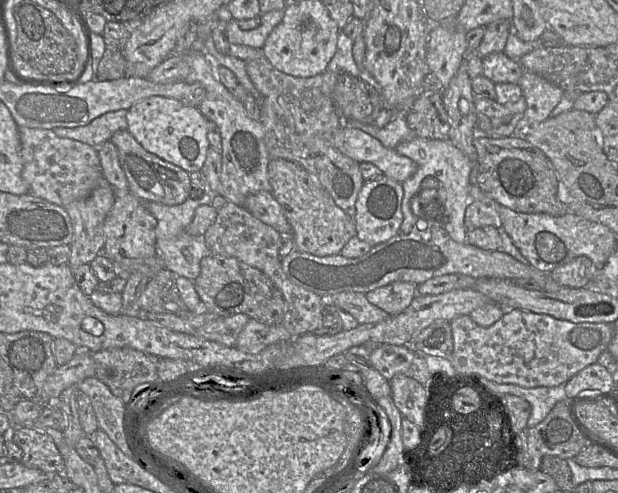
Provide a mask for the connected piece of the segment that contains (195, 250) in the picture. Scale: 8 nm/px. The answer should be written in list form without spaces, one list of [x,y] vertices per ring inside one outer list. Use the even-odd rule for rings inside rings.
[[[205,192],[202,197],[192,199],[188,197],[179,205],[168,206],[157,202],[144,202],[148,211],[156,218],[156,254],[164,262],[165,269],[176,276],[182,276],[193,282],[200,274],[201,260],[210,254],[204,241],[204,236],[192,236],[186,232],[186,227],[191,223],[194,212],[201,205],[211,205],[213,193]]]

